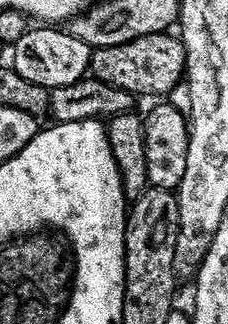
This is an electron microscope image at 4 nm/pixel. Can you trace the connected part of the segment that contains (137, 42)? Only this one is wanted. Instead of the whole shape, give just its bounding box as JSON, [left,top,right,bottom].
[89,32,187,95]

